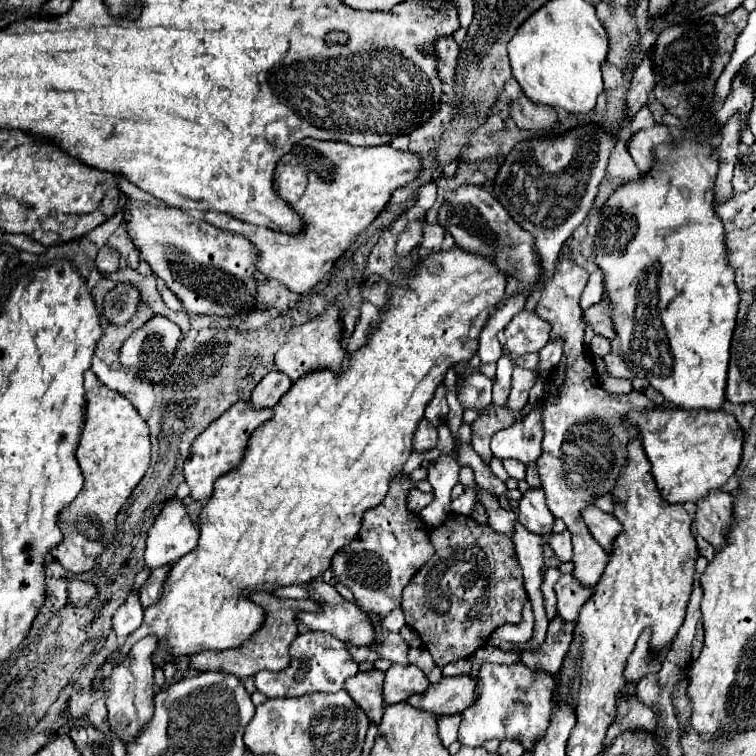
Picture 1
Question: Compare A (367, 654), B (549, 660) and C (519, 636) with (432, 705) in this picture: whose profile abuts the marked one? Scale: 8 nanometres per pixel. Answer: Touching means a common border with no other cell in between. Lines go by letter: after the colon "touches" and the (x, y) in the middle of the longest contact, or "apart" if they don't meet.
A: apart
B: apart
C: apart

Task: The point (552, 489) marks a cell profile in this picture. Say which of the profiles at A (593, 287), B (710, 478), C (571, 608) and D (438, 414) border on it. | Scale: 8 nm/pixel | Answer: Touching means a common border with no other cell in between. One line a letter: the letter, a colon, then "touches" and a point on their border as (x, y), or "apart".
A: touches (581, 294)
B: touches (633, 422)
C: touches (579, 582)
D: apart

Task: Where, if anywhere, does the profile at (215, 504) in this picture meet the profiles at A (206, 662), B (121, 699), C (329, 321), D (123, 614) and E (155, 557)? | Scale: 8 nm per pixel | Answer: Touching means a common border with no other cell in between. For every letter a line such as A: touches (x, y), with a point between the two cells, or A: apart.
A: touches (251, 634)
B: touches (137, 641)
C: touches (324, 367)
D: touches (136, 629)
E: touches (192, 549)

